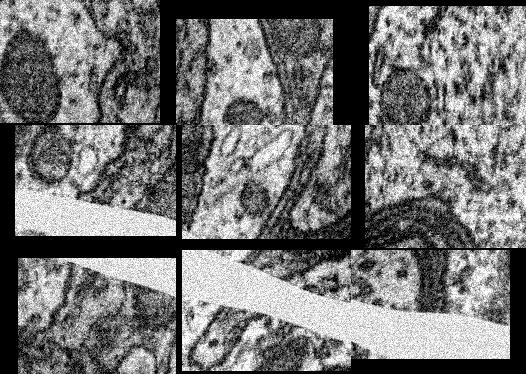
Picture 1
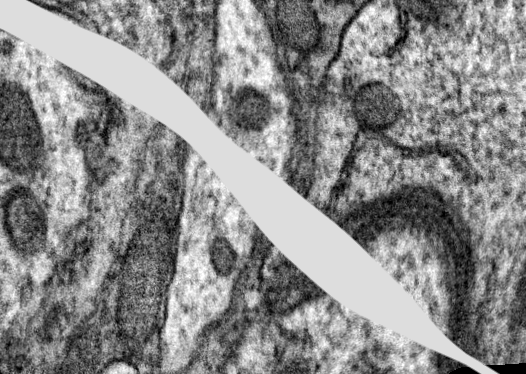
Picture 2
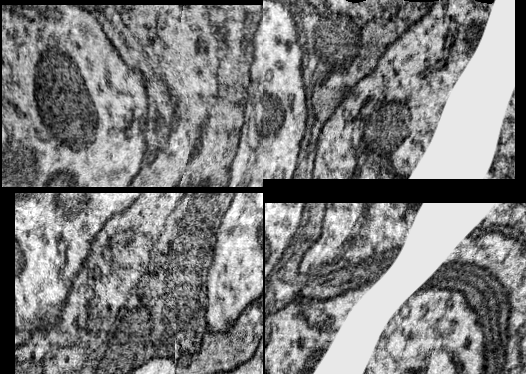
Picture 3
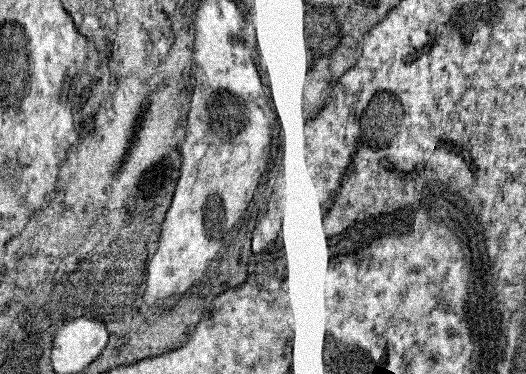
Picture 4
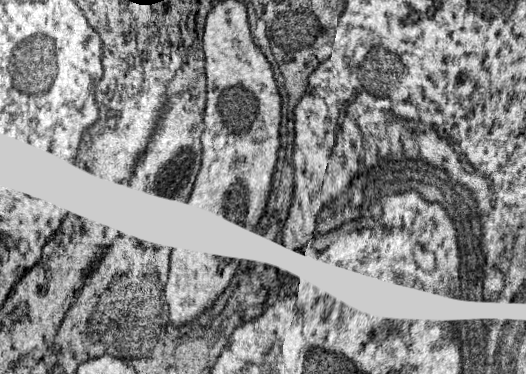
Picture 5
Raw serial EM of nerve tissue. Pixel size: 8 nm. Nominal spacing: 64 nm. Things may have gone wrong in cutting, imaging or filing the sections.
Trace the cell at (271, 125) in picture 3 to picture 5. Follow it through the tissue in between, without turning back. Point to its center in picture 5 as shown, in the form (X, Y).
(244, 100)

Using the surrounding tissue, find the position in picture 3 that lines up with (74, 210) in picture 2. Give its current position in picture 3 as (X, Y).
(125, 200)

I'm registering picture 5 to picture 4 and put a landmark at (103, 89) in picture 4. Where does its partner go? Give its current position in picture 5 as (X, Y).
(128, 91)

